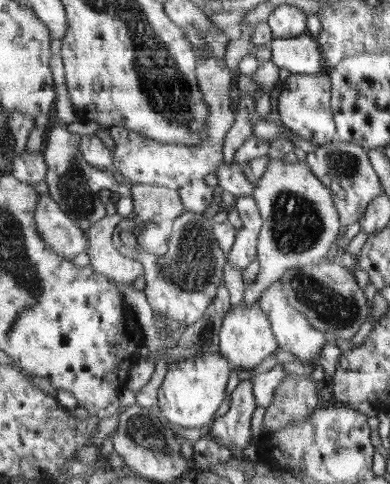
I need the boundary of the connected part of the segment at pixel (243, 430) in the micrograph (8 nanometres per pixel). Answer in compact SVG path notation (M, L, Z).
M247 379L241 381L232 392L230 399L231 404L229 410L220 418L215 419L212 424L206 428L203 435L211 435L222 440L224 442L221 444L222 446L226 445L237 454L248 446L248 443L251 442L250 438L252 438L252 414L254 414L256 408L258 408L252 380Z

